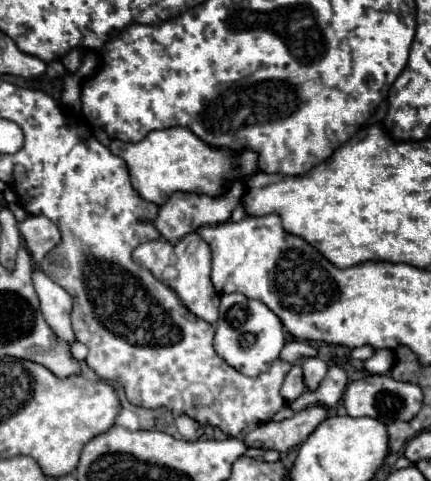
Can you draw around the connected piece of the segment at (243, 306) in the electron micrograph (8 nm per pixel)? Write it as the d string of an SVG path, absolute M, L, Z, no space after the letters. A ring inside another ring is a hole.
M229 293L221 297L219 321L215 331L215 351L227 365L249 377L261 375L271 367L275 359L279 359L283 345L285 345L283 323L265 303L249 299L241 293Z

